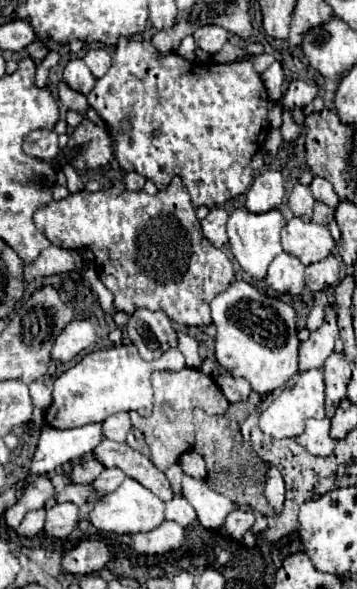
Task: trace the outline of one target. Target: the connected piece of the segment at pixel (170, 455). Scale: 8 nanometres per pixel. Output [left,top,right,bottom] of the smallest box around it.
[130,369,228,471]

